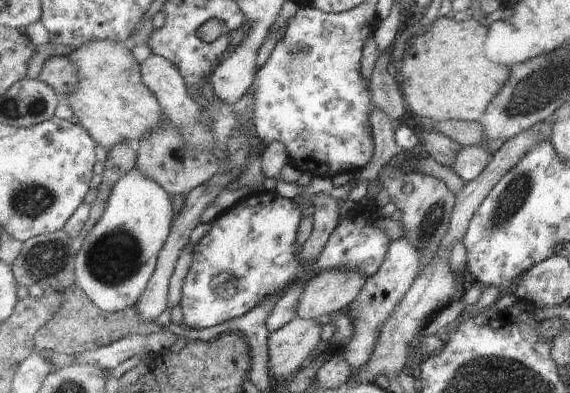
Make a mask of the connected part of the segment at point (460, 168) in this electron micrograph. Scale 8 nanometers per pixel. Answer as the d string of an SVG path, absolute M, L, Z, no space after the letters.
M464 146L457 154L456 160L453 162L451 169L463 181L473 181L491 163L494 153L483 146Z

